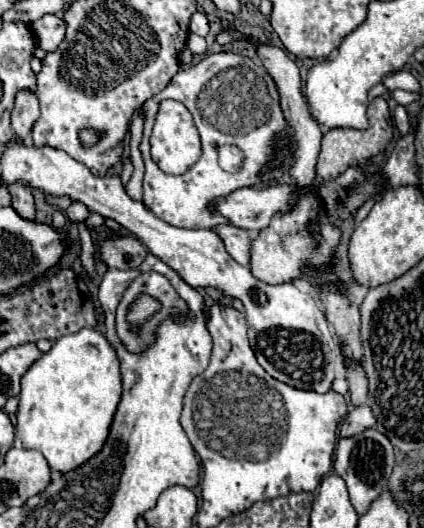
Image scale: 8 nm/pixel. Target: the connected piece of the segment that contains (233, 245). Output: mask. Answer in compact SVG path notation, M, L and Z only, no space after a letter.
M213 226L211 228L221 242L225 244L225 250L229 252L229 256L241 264L241 266L249 266L249 248L251 248L251 240L247 236L245 230L235 228L235 226Z

